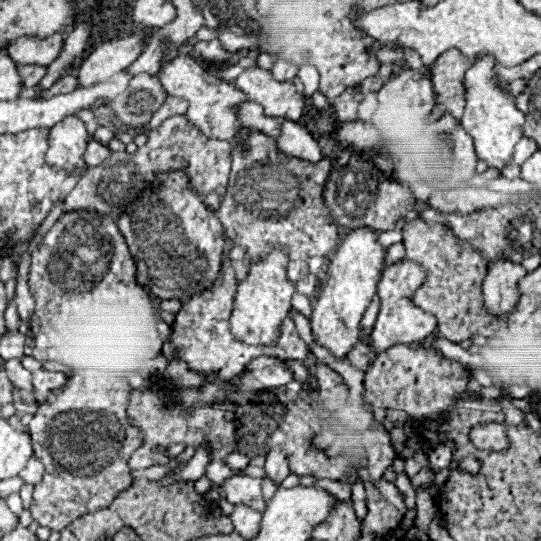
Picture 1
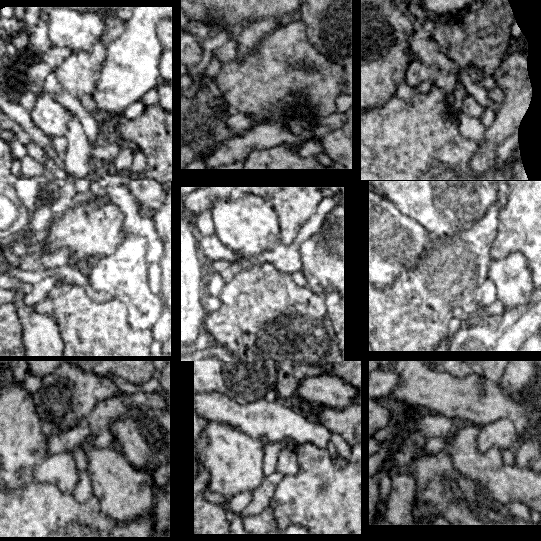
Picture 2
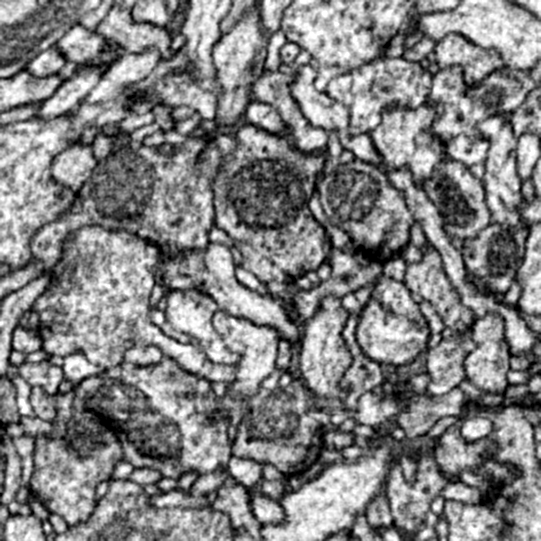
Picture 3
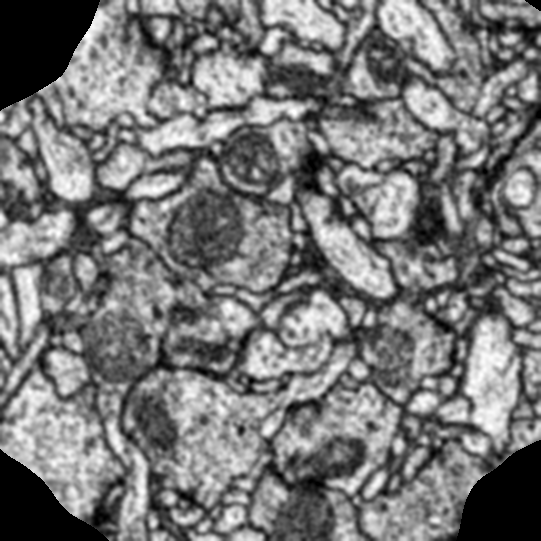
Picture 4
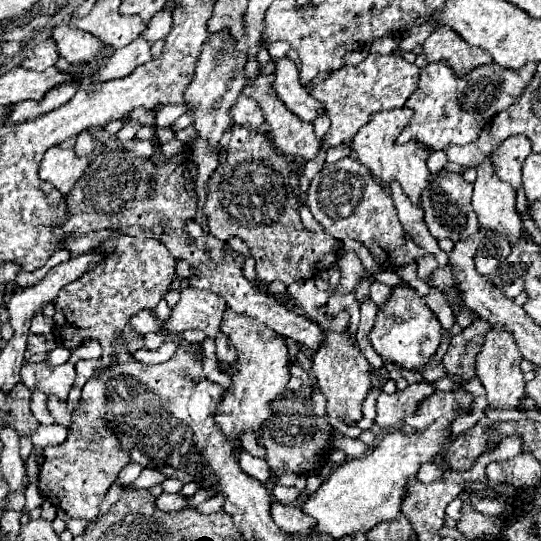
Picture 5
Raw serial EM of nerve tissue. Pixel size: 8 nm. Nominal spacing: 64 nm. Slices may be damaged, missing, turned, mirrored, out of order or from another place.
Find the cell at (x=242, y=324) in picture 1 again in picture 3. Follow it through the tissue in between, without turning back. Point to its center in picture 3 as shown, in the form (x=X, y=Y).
(x=257, y=347)

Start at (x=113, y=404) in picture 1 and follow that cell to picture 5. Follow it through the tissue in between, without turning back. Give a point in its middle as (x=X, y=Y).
(x=77, y=476)

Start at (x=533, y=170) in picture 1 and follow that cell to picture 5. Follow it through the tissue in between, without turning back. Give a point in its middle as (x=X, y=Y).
(x=539, y=178)

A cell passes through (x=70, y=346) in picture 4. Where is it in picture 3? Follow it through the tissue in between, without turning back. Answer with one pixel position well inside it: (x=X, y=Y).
(x=101, y=146)

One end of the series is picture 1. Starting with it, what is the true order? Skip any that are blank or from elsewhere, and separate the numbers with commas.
1, 2, 4, 3, 5

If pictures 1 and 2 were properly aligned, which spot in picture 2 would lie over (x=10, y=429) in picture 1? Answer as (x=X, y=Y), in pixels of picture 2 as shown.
(x=428, y=12)

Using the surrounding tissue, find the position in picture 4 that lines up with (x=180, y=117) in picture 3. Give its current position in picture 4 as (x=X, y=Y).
(x=93, y=259)

